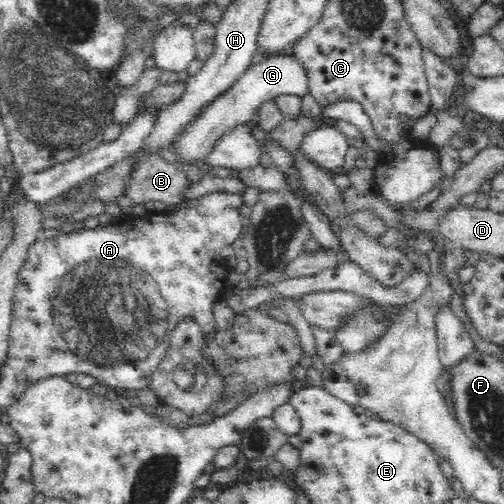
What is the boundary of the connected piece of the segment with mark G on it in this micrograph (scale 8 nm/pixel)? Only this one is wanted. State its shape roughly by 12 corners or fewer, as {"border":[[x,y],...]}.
{"border":[[293,54],[259,56],[174,142],[180,167],[260,104],[309,92]]}

